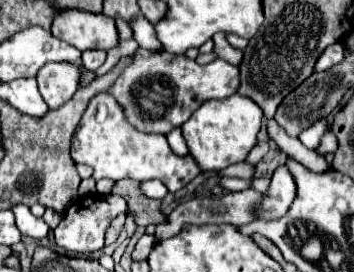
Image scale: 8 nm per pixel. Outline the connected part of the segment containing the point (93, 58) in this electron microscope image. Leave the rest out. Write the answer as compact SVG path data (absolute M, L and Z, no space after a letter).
M83 51L83 67L89 71L95 71L105 61L105 51Z

